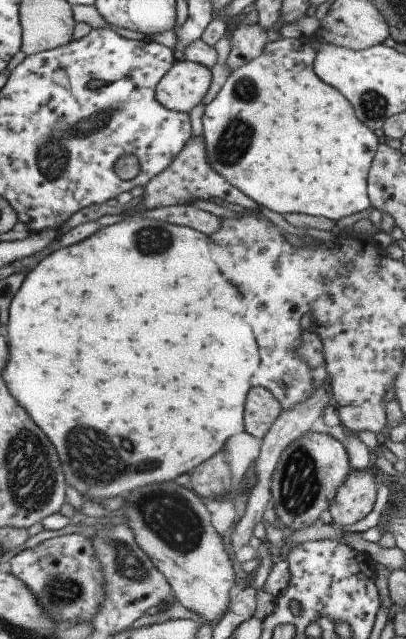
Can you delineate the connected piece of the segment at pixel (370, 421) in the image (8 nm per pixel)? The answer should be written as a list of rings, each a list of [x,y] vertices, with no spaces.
[[[363,401],[357,406],[341,406],[337,408],[337,415],[340,425],[346,429],[359,432],[371,431],[375,435],[379,433],[386,435],[386,417],[382,401]]]

